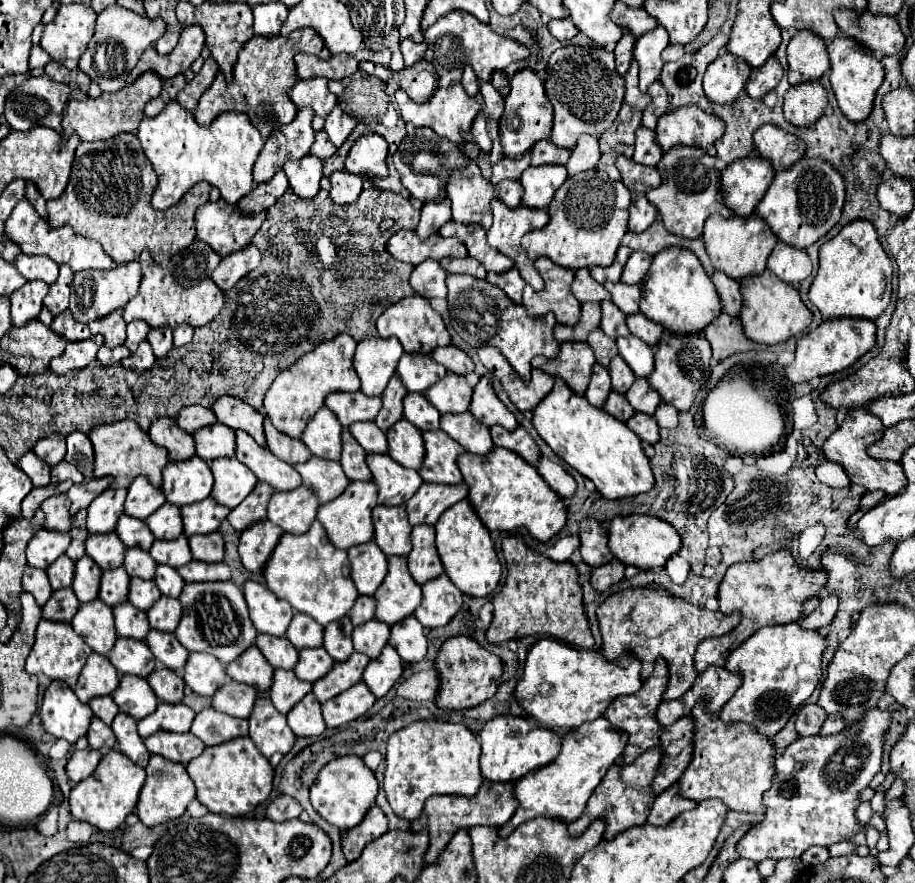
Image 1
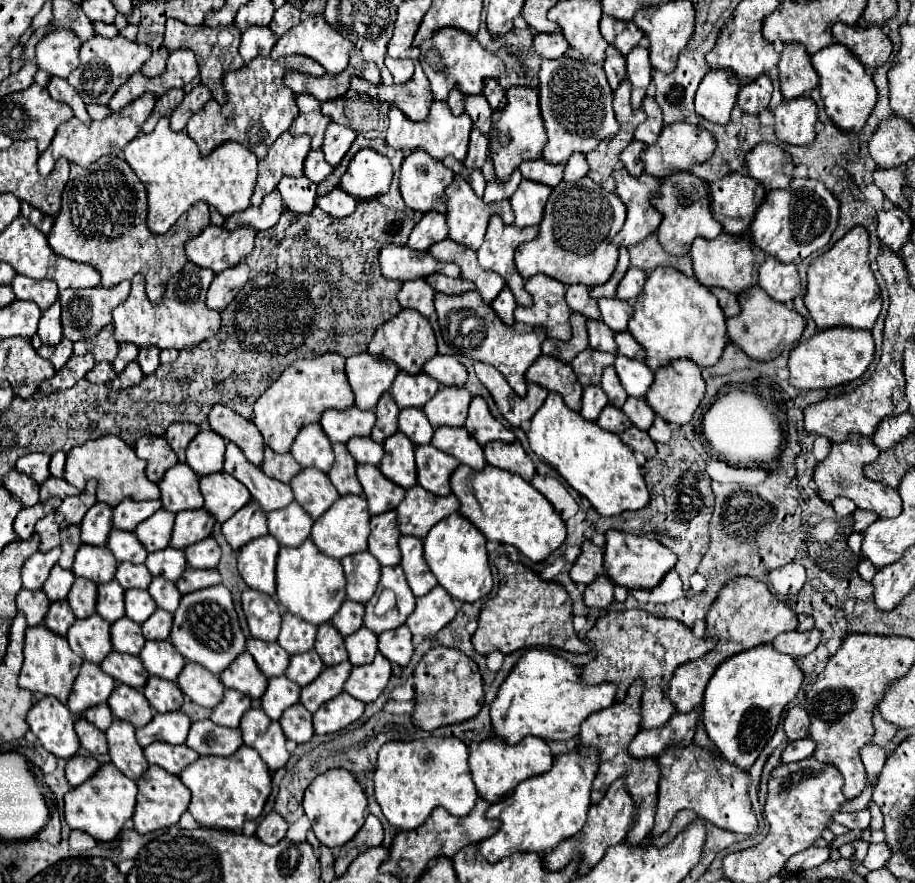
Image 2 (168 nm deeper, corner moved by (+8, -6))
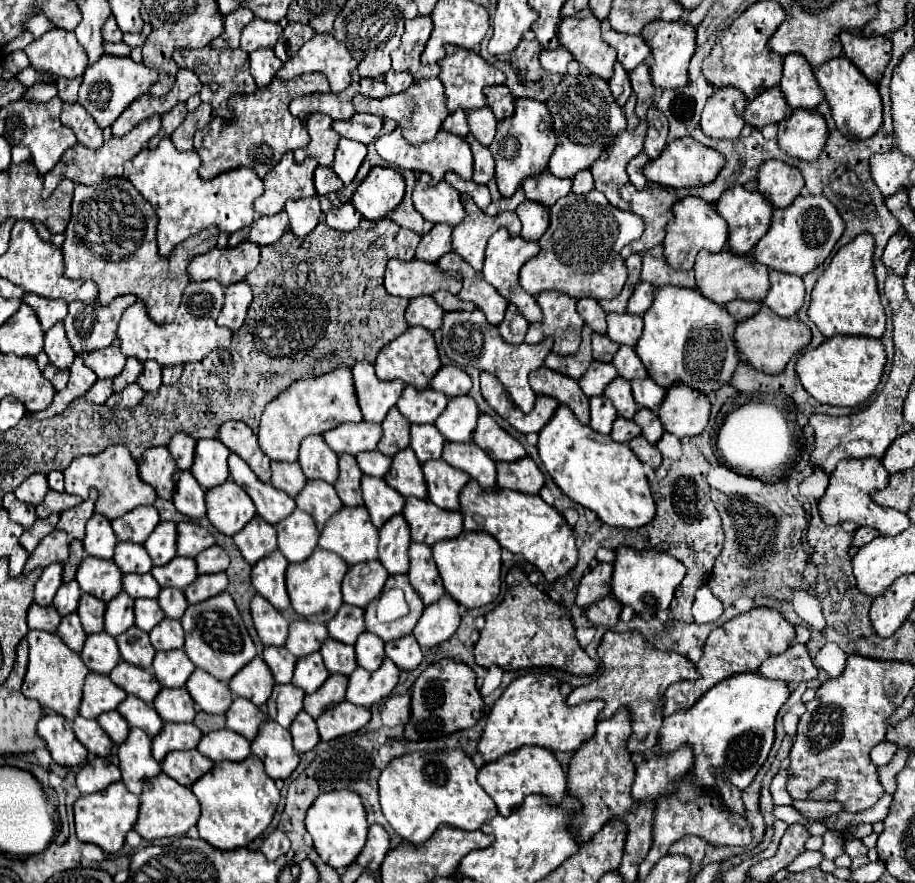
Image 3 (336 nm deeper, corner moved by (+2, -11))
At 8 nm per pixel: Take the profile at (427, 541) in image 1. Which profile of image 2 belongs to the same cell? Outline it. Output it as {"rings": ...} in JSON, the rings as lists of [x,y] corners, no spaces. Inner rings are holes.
{"rings":[[[403,535],[399,539],[399,549],[403,555],[401,567],[405,571],[405,577],[413,595],[421,597],[429,593],[437,583],[435,583],[435,575],[431,575],[431,569],[423,559],[423,541],[417,537]]]}

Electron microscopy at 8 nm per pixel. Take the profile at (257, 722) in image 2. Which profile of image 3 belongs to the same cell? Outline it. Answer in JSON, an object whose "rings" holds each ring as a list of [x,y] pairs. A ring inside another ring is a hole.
{"rings":[[[273,720],[261,726],[261,732],[251,742],[251,754],[263,762],[265,772],[273,780],[289,778],[299,764],[299,754],[293,750],[289,730],[273,724]]]}

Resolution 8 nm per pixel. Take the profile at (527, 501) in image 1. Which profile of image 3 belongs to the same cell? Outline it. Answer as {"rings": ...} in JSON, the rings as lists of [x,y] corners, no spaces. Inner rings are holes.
{"rings":[[[469,480],[469,484],[461,490],[459,500],[463,528],[467,532],[491,534],[501,544],[501,548],[513,554],[523,554],[525,560],[543,572],[545,580],[555,582],[577,566],[579,554],[573,530],[565,524],[563,516],[553,506],[541,500],[541,496],[501,488],[481,488],[475,480]]]}

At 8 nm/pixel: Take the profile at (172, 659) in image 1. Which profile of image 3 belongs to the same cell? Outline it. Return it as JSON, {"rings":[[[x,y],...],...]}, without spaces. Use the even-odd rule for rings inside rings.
{"rings":[[[169,650],[169,652],[155,654],[155,660],[153,660],[155,678],[167,688],[185,686],[187,678],[193,674],[193,670],[195,670],[195,666],[185,656],[183,650]]]}

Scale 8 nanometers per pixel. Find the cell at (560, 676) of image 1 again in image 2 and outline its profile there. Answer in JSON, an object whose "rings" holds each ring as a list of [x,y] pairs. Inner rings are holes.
{"rings":[[[529,649],[503,681],[491,705],[491,721],[495,735],[509,743],[517,743],[527,735],[553,741],[571,739],[579,735],[581,723],[591,713],[611,707],[615,703],[615,695],[615,683],[587,685],[581,679],[581,667],[575,667],[547,649]]]}

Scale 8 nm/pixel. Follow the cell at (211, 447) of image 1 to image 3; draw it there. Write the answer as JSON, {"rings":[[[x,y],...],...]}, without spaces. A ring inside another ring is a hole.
{"rings":[[[203,438],[197,442],[191,474],[205,490],[215,488],[229,478],[227,456],[229,448],[225,448],[217,438]]]}

